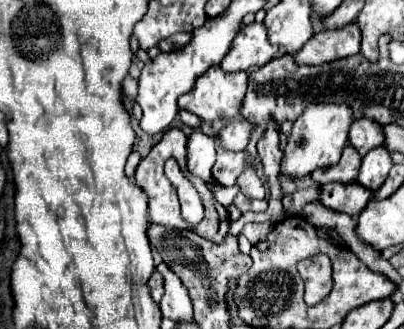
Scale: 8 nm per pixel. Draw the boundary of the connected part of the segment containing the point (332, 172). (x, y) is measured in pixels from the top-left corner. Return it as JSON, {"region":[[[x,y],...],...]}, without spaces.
{"region":[[[344,147],[344,153],[342,153],[342,159],[332,165],[332,167],[326,167],[326,169],[318,169],[312,173],[312,179],[318,183],[318,185],[326,185],[326,183],[352,183],[360,171],[360,161],[362,157],[358,155],[358,151],[354,151],[354,147]]]}

